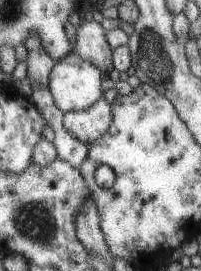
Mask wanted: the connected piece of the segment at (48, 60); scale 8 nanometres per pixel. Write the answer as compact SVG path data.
M34 30L28 34L25 47L28 51L27 56L27 77L33 88L50 88L50 76L57 61L51 58L40 40L40 34L36 34Z

